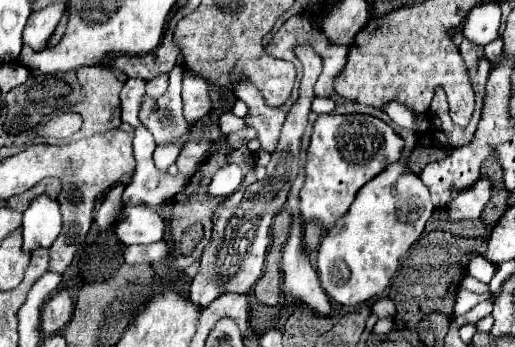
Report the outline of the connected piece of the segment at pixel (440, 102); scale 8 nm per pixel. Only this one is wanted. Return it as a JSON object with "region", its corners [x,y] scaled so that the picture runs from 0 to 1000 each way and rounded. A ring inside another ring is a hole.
{"region":[[[847,254],[847,271],[843,271],[843,288],[839,288],[839,305],[831,317],[831,340],[839,352],[839,375],[847,380],[847,398],[866,415],[866,421],[878,421],[878,427],[889,427],[889,421],[901,421],[917,403],[920,380],[924,380],[924,357],[932,346],[932,334],[920,334],[913,346],[909,363],[885,363],[874,334],[870,334],[870,294],[864,265],[858,254]]]}

